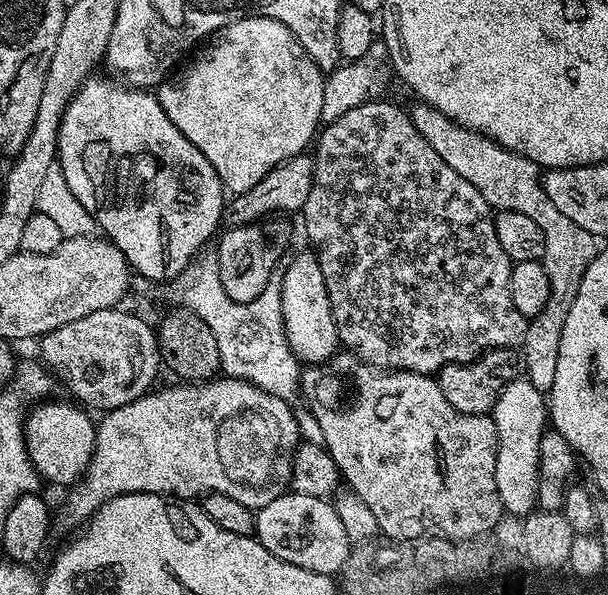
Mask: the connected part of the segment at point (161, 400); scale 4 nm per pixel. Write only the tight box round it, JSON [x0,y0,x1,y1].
[61,377,298,527]

